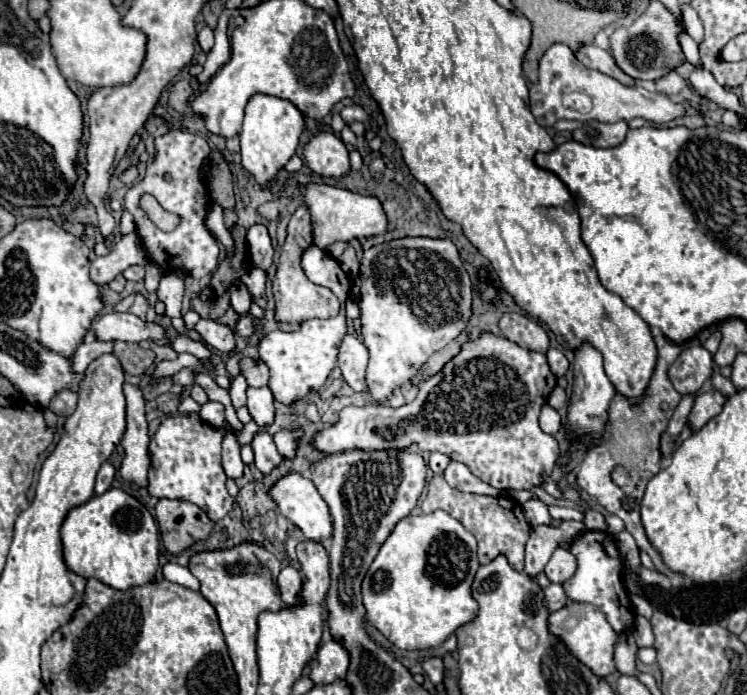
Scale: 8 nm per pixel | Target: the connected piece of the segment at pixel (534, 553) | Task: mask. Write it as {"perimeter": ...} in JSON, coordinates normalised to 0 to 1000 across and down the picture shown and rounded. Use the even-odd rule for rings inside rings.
{"perimeter":[[[758,748],[750,757],[715,757],[710,777],[704,783],[704,817],[701,823],[718,832],[728,820],[736,800],[750,783],[763,783],[784,765],[782,751]]]}

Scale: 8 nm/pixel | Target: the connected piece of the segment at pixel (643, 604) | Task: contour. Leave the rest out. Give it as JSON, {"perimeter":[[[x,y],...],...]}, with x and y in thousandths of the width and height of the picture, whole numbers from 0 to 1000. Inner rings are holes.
{"perimeter":[[[846,855],[843,863],[846,863],[846,872],[849,872],[851,883],[859,883],[859,886],[865,886],[865,889],[873,886],[873,872],[870,872],[870,866],[867,866],[865,860],[859,860],[859,858],[854,858],[854,855]]]}

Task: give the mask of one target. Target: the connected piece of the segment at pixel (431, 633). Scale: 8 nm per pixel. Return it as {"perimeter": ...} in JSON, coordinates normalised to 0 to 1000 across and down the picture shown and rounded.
{"perimeter":[[[584,734],[578,740],[549,740],[538,745],[519,777],[509,786],[506,800],[495,812],[487,837],[485,860],[490,872],[490,889],[533,932],[557,935],[592,927],[610,904],[629,895],[640,881],[640,866],[632,860],[632,835],[640,820],[637,777],[635,771],[600,737]]]}

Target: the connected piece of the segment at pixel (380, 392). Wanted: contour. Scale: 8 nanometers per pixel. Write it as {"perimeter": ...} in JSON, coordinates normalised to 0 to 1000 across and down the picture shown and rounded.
{"perimeter":[[[581,342],[522,345],[487,360],[482,400],[482,469],[495,506],[490,553],[503,578],[517,578],[581,506],[624,475],[632,412],[610,354]]]}

